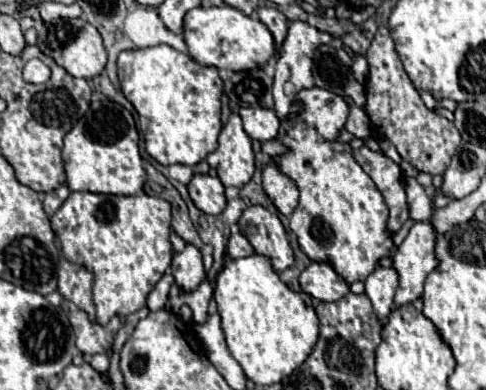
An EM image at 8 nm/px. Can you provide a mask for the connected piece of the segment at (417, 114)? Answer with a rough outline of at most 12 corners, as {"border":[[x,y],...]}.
{"border":[[387,27],[367,53],[365,113],[417,171],[443,175],[461,135],[425,107]]}

